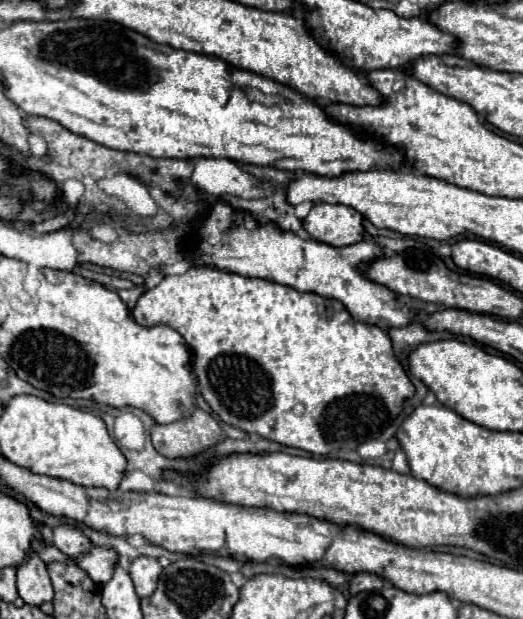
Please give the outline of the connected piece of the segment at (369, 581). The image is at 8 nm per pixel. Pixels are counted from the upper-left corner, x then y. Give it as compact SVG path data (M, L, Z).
M360 572L354 574L350 580L350 594L358 594L358 592L374 592L374 590L382 590L386 584L386 580L378 574L372 572Z

